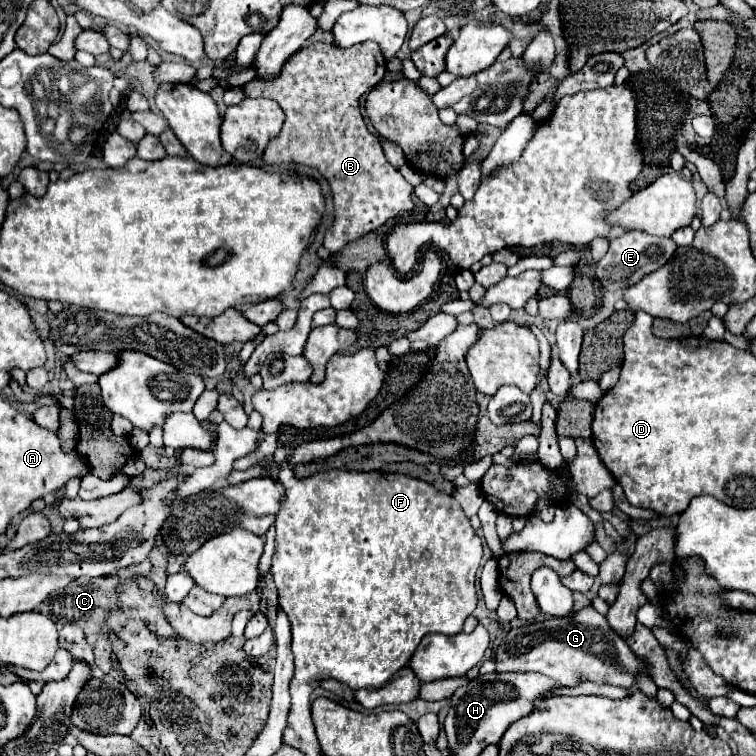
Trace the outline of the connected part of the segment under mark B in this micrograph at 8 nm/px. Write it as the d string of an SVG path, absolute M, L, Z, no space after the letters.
M366 41L362 45L354 45L352 49L336 49L336 45L318 45L310 43L296 55L292 55L286 65L282 67L282 75L274 79L254 79L252 83L244 85L248 97L266 97L276 101L284 113L286 121L282 133L272 139L262 155L262 161L268 165L280 163L298 163L312 169L318 169L322 177L328 181L334 201L334 221L326 229L324 247L330 253L338 253L346 243L364 237L366 233L382 227L388 219L404 217L414 211L414 187L394 169L378 143L378 139L366 129L362 119L358 99L376 87L386 75L386 61L374 41Z

